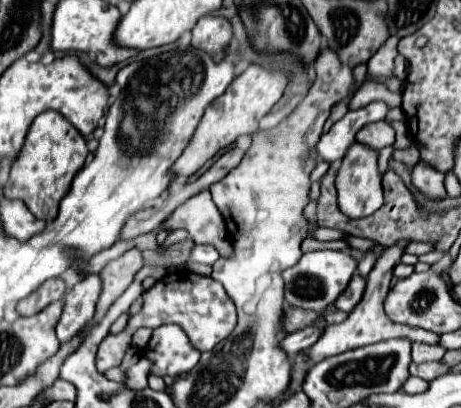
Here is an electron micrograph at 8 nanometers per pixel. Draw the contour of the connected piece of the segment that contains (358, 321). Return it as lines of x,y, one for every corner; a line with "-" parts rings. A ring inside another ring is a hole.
401,239
395,245
385,247
385,251
377,259
375,267
367,275
367,289
365,289
363,299
359,301
359,305
349,313
349,317
343,323
329,325
325,329
325,333
321,335
321,339
313,347
309,347
305,351
305,355
311,361
309,365
315,365
315,363
319,363
319,361
323,361
323,359
327,359
331,355
339,355
343,351
349,351
349,349
355,349
355,347
363,347
363,345
371,345
371,343
377,343
377,341
383,341
383,339
391,339
391,337
407,337
411,341
419,341
419,343
427,343
427,345
439,345
439,335
429,333
429,331
423,331
419,327
399,327
397,323
389,323
387,321
387,315
383,315
383,299
385,299
385,295
387,295
387,291
391,287
393,269
399,265
401,255
405,253
405,249
407,249
409,243
411,241

